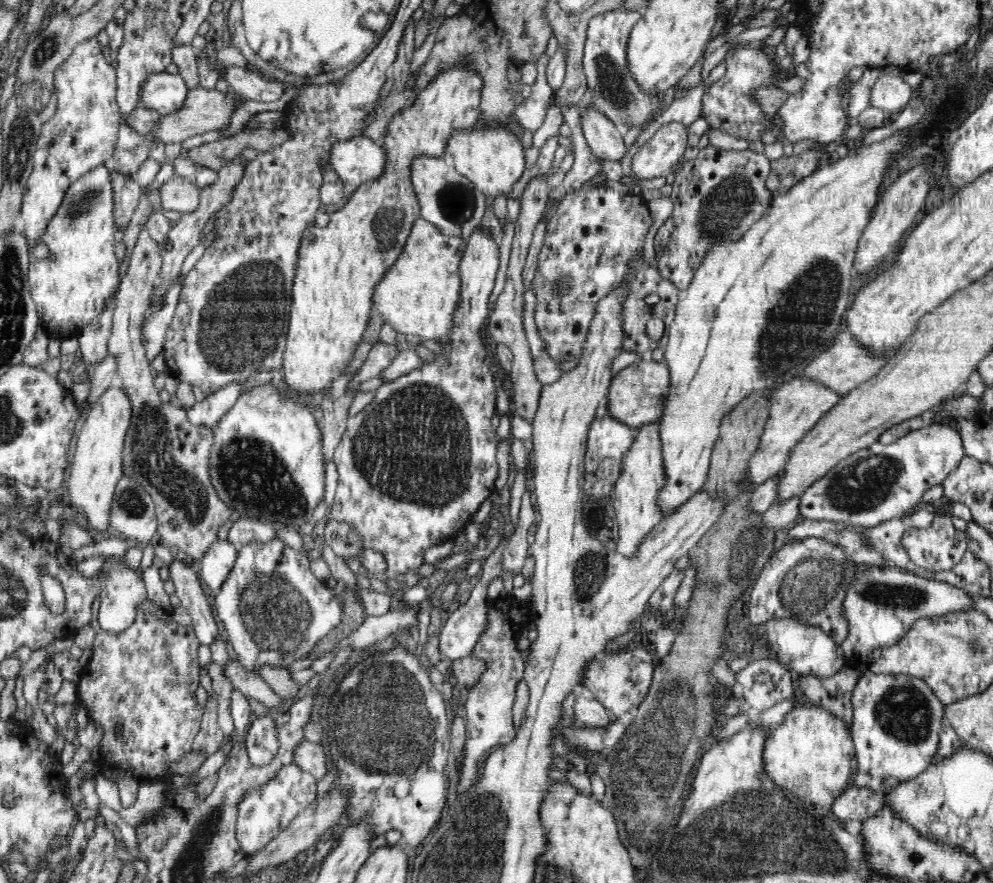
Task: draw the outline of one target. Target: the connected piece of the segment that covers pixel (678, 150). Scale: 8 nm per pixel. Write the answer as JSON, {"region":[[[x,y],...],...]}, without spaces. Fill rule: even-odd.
{"region":[[[664,124],[632,157],[634,181],[666,175],[683,158],[688,135],[689,128],[684,124]]]}

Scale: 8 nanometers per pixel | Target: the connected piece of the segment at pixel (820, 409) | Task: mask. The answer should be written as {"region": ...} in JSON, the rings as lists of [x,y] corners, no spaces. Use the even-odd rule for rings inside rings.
{"region":[[[794,379],[790,384],[779,384],[769,392],[769,416],[765,422],[764,432],[758,442],[759,448],[752,454],[748,461],[748,468],[744,482],[740,482],[740,491],[753,493],[755,488],[770,478],[774,478],[784,468],[788,454],[795,448],[806,432],[814,428],[824,413],[832,406],[838,404],[841,395],[822,383],[811,380]]]}

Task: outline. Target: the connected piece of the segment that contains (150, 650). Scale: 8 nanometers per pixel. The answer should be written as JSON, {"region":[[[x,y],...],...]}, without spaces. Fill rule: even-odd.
{"region":[[[96,597],[91,605],[89,624],[95,631],[92,656],[84,666],[77,690],[80,704],[87,710],[89,722],[104,731],[100,750],[104,753],[99,767],[99,774],[112,781],[116,774],[126,774],[139,786],[166,782],[172,773],[170,766],[180,762],[192,751],[194,738],[201,731],[203,709],[196,699],[199,680],[197,639],[193,625],[183,626],[172,619],[169,609],[159,607],[153,600],[142,600],[134,610],[134,622],[124,632],[108,632],[98,622],[101,598]],[[114,726],[121,726],[122,733],[116,737]]]}

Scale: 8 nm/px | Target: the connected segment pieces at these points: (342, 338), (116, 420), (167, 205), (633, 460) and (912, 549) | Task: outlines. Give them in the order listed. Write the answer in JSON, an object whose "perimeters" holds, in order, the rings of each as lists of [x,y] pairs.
{"perimeters":[[[[450,66],[435,74],[430,84],[424,86],[422,89],[417,90],[417,99],[413,104],[404,106],[402,110],[399,110],[394,117],[388,121],[386,133],[383,134],[383,152],[386,154],[386,164],[383,166],[383,172],[375,177],[374,180],[367,181],[359,185],[357,189],[353,189],[351,194],[347,198],[347,203],[341,208],[330,215],[330,221],[324,228],[318,227],[315,221],[312,221],[310,226],[304,230],[302,234],[302,240],[298,248],[298,261],[295,265],[294,284],[291,288],[291,310],[289,318],[289,329],[287,332],[286,350],[283,354],[283,364],[281,371],[286,385],[287,394],[320,394],[324,395],[324,392],[330,391],[331,384],[342,374],[344,366],[352,360],[360,340],[362,340],[362,334],[368,326],[370,320],[370,308],[371,308],[371,293],[374,292],[375,285],[379,280],[382,280],[382,276],[386,274],[386,270],[390,266],[396,263],[402,253],[402,249],[411,234],[411,228],[414,221],[418,220],[420,216],[420,204],[417,196],[413,191],[413,185],[411,184],[411,170],[412,162],[416,156],[433,156],[434,158],[447,158],[445,156],[444,148],[446,148],[446,142],[442,140],[448,140],[453,134],[454,130],[460,130],[464,128],[470,128],[476,125],[480,118],[481,112],[481,92],[484,90],[484,77],[479,72],[471,70],[472,66]]],[[[118,380],[108,387],[93,407],[80,430],[72,462],[72,472],[68,484],[68,502],[88,512],[86,518],[98,532],[106,532],[110,527],[110,507],[113,504],[117,483],[123,478],[122,453],[125,436],[130,426],[131,404],[126,391]]],[[[179,175],[158,187],[161,208],[184,213],[194,212],[199,205],[201,189]]],[[[649,423],[636,429],[631,448],[624,453],[619,480],[614,488],[614,508],[620,529],[620,540],[616,543],[615,550],[624,556],[634,556],[640,542],[664,520],[656,503],[660,488],[666,484],[662,443],[659,442],[659,423]]],[[[933,507],[931,511],[934,513],[932,524],[928,528],[911,528],[907,536],[908,544],[904,549],[914,563],[928,571],[949,571],[962,560],[963,554],[967,551],[966,533],[956,530],[951,514],[934,512]]]]}

